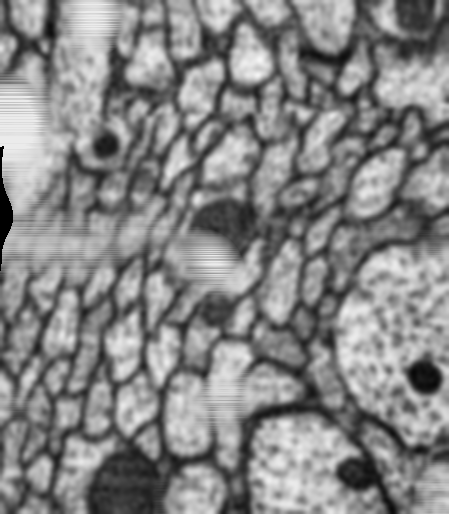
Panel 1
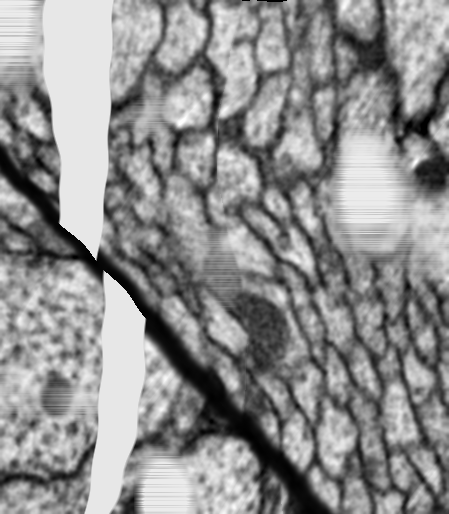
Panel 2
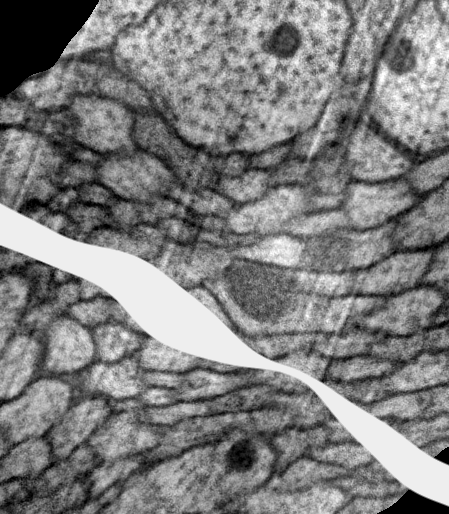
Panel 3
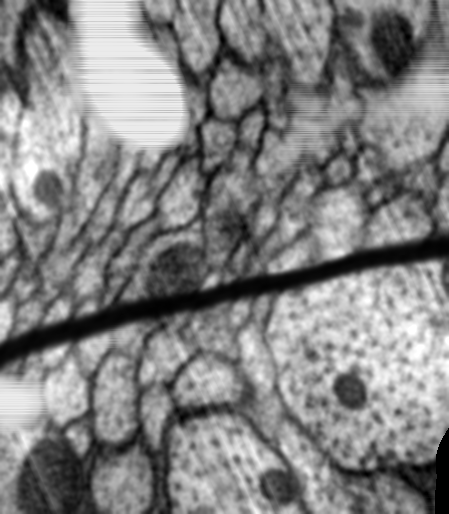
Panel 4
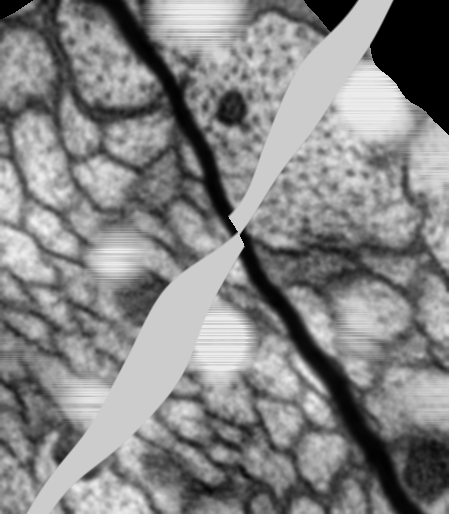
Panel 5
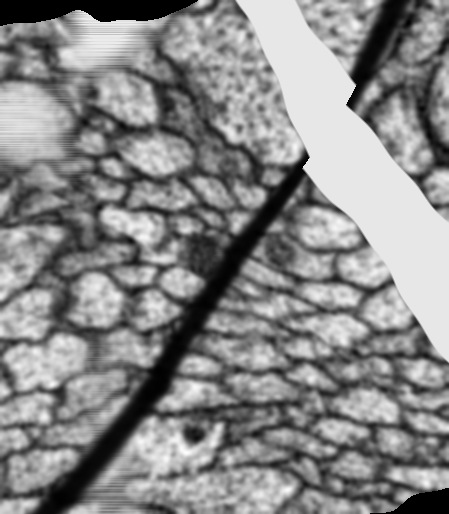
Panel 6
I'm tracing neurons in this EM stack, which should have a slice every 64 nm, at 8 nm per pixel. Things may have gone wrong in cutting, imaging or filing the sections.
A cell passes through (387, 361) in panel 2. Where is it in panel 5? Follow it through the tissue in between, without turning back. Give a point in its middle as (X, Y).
(8, 343)

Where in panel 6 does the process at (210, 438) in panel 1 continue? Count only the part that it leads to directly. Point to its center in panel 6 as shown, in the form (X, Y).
(373, 263)

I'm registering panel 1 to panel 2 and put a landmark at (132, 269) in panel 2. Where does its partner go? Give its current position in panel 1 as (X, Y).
(332, 212)

